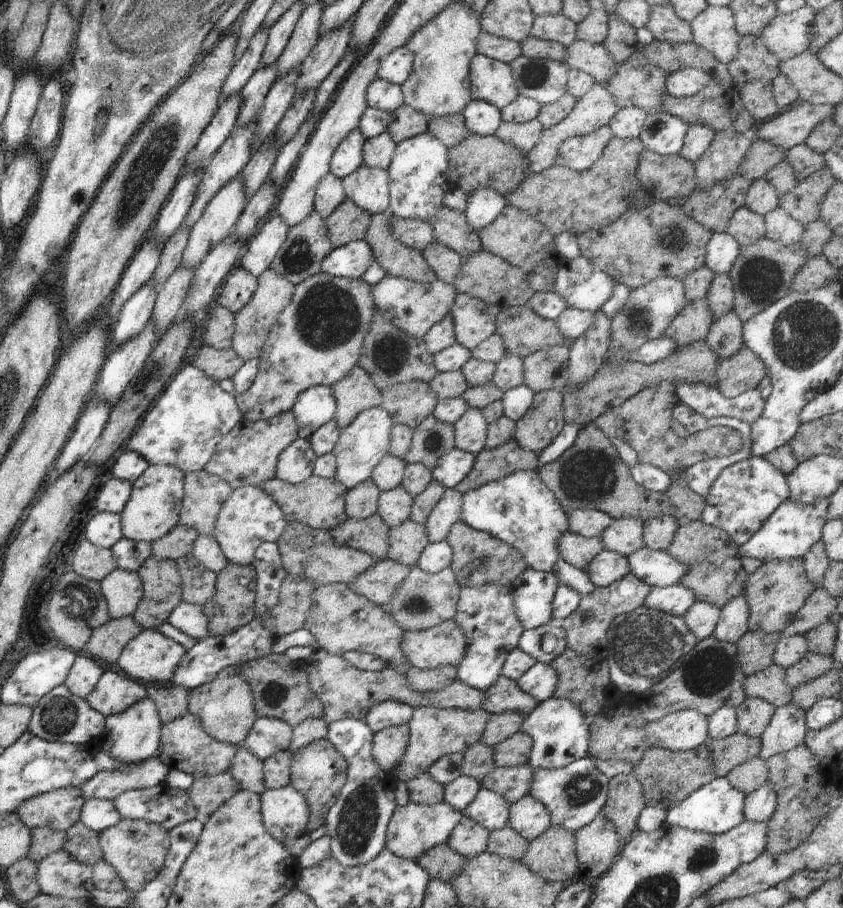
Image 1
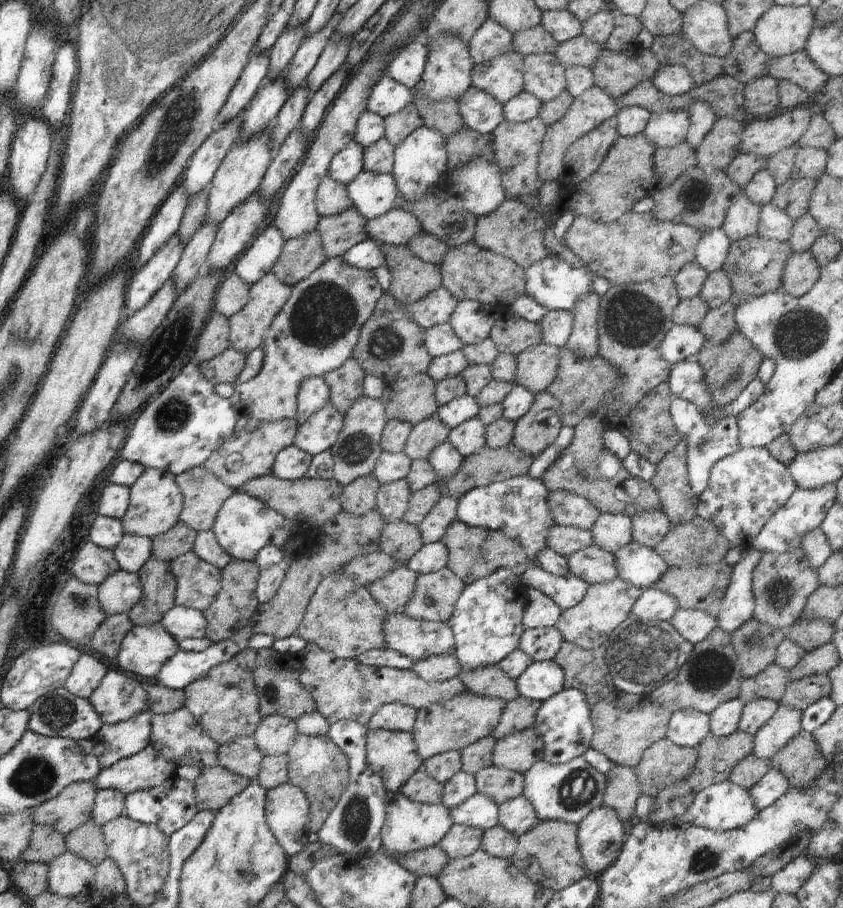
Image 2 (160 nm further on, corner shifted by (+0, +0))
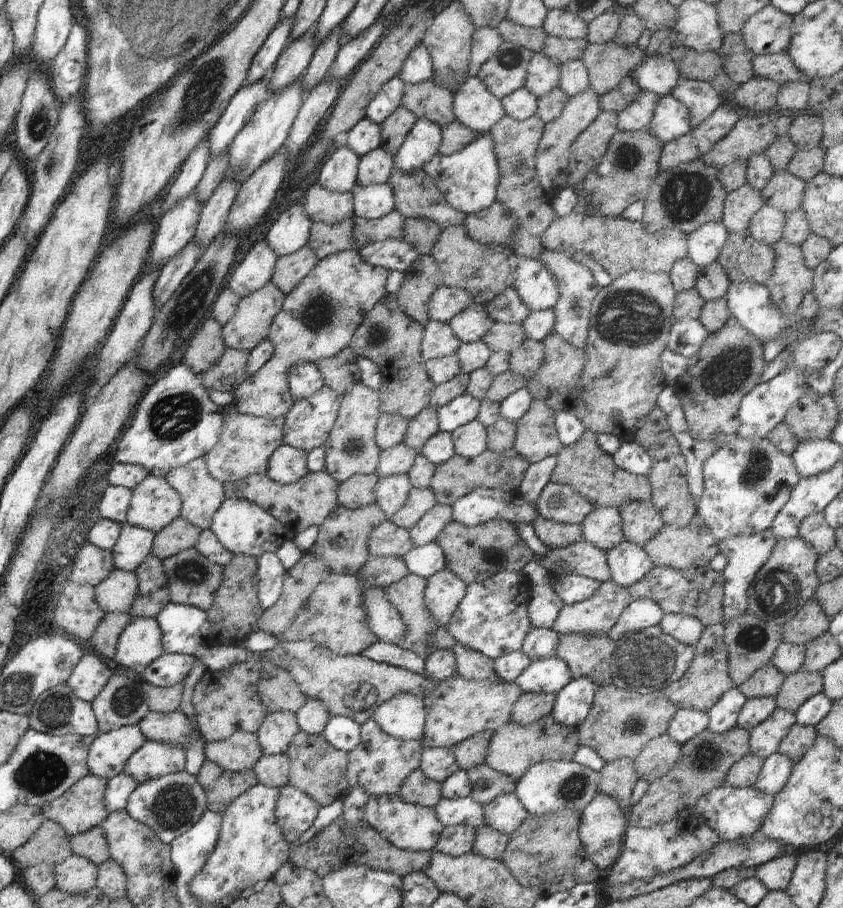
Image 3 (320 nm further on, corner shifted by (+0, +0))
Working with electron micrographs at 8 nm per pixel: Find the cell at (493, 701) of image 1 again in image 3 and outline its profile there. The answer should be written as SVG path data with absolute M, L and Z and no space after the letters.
M457 642L452 648L457 662L457 674L461 677L477 681L499 681L494 672L493 659L484 656L481 652L465 647Z

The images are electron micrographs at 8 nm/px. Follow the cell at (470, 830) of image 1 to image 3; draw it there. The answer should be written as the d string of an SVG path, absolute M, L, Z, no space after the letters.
M450 825L440 833L434 850L457 857L470 853L475 841L475 828L470 825Z

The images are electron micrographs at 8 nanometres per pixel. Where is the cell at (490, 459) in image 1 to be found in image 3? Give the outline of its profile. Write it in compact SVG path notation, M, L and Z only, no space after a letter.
M513 448L503 453L487 451L471 459L455 454L446 462L435 465L435 473L432 475L429 488L434 493L437 504L448 506L452 506L461 496L467 495L478 487L516 492L529 466L529 462Z

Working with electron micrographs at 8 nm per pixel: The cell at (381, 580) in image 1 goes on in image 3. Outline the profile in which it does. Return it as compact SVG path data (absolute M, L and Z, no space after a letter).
M409 572L402 580L383 588L407 628L405 635L395 644L419 654L423 659L437 650L431 637L440 626L425 607L426 585L427 579Z

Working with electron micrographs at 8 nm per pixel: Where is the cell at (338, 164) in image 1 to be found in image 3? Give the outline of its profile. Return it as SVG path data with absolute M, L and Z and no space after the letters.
M346 145L338 148L320 168L317 183L332 192L345 193L353 189L360 157Z

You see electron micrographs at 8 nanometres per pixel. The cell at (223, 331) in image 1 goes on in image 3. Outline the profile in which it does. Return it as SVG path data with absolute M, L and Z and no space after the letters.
M209 317L201 324L185 350L182 363L197 376L211 369L226 349L222 336L223 326L214 318Z

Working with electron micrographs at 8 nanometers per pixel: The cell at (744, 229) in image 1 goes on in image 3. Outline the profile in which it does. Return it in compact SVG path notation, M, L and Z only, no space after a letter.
M746 183L726 195L721 222L729 233L746 234L749 220L762 205L760 193Z

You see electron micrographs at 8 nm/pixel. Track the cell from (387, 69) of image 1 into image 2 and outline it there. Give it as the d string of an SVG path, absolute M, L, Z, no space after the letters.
M412 41L400 51L386 69L386 75L414 91L415 84L422 78L428 58L425 42Z

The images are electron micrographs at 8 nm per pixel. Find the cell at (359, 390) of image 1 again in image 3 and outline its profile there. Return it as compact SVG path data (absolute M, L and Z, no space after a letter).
M348 346L334 356L315 362L317 369L321 372L324 385L332 388L338 396L342 396L355 382L361 380L357 357Z

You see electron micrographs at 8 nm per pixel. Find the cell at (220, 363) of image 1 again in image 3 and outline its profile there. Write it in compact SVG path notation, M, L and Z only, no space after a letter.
M226 348L220 360L200 376L203 387L208 391L233 393L249 377L248 357L246 350Z

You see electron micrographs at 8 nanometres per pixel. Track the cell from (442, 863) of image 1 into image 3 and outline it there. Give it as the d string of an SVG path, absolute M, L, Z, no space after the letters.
M340 815L324 830L316 833L306 844L290 850L289 862L294 866L310 869L320 878L343 865L366 865L374 870L383 870L403 877L411 872L423 871L430 862L431 851L403 851L388 842L375 828L367 823L349 827Z

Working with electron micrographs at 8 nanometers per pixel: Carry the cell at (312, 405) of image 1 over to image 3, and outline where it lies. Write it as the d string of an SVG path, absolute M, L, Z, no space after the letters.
M302 361L290 367L287 372L288 384L294 399L303 399L318 392L324 381L314 363Z

